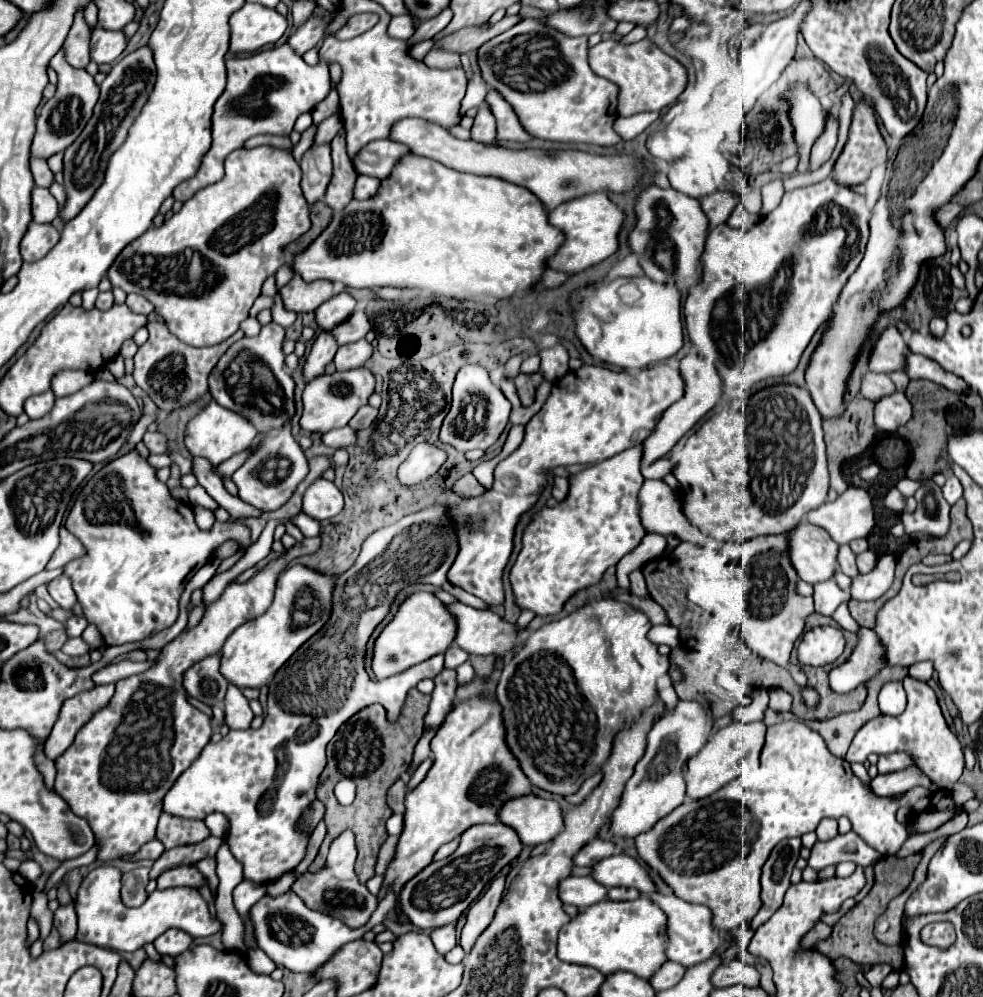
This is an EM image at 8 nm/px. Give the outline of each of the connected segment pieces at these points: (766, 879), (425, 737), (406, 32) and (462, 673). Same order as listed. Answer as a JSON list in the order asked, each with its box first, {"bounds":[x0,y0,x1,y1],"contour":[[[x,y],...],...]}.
[{"bounds":[750,838,800,930],"contour":[[[786,838],[778,842],[778,846],[772,850],[770,858],[762,866],[762,908],[752,918],[750,930],[756,930],[762,926],[780,906],[784,892],[790,886],[790,874],[794,870],[794,864],[800,856],[800,838]]]},{"bounds":[409,729,436,769],"contour":[[[424,729],[423,733],[415,746],[413,760],[409,766],[410,769],[417,769],[418,766],[431,756],[430,742],[435,736],[436,730]]]},{"bounds":[388,14,414,40],"contour":[[[408,14],[404,16],[394,16],[390,26],[388,26],[388,36],[398,38],[398,40],[408,40],[414,34],[414,26]]]},{"bounds":[458,662,474,686],"contour":[[[464,662],[462,666],[458,666],[458,684],[464,686],[464,684],[470,684],[474,680],[474,668],[470,662]]]}]

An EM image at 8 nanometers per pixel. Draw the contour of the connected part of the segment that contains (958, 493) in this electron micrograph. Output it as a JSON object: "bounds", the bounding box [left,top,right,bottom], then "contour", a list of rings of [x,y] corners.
{"bounds":[942,476,962,506],"contour":[[[948,476],[946,478],[946,484],[942,486],[942,496],[946,498],[946,502],[950,506],[962,498],[962,486],[960,486],[960,482],[958,482],[956,476]]]}

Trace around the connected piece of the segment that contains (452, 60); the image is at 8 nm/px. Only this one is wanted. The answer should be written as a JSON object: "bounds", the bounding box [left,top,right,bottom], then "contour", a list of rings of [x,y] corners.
{"bounds":[424,48,460,68],"contour":[[[434,48],[424,58],[424,64],[432,66],[432,68],[456,68],[456,66],[460,66],[460,56],[454,52],[444,52],[440,48]]]}

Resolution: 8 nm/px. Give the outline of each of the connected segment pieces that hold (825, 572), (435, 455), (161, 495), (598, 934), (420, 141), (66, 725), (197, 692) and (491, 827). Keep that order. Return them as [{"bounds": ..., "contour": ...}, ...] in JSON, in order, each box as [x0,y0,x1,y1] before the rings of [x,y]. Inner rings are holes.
[{"bounds":[788,522,838,584],"contour":[[[800,522],[788,530],[788,554],[798,578],[808,584],[830,580],[834,576],[838,544],[826,536],[824,528]]]},{"bounds":[396,442,446,486],"contour":[[[420,442],[412,448],[408,458],[398,466],[396,476],[405,486],[417,485],[437,473],[445,460],[446,452],[442,448],[430,442]]]},{"bounds":[64,450,246,646],"contour":[[[136,450],[112,460],[86,482],[64,522],[64,528],[88,550],[86,558],[68,562],[64,566],[64,574],[72,580],[84,618],[100,630],[106,646],[144,640],[164,628],[170,628],[178,618],[178,598],[196,571],[212,560],[214,548],[230,538],[234,540],[234,536],[246,536],[246,526],[236,520],[214,522],[210,530],[198,528],[194,522],[194,508],[184,502],[176,502],[168,488],[156,480],[154,468],[140,458]]]},{"bounds":[558,896,666,980],"contour":[[[640,896],[632,902],[614,902],[604,898],[588,908],[582,908],[576,918],[560,928],[558,958],[562,962],[592,966],[602,974],[624,970],[648,980],[654,970],[666,962],[662,934],[664,922],[664,912],[646,896]]]},{"bounds":[388,118,644,210],"contour":[[[404,118],[394,122],[388,138],[408,146],[412,154],[432,158],[448,168],[482,176],[496,176],[506,182],[524,186],[540,198],[546,210],[554,210],[562,202],[598,190],[626,192],[636,186],[640,182],[640,176],[644,174],[642,166],[632,156],[596,156],[576,150],[510,150],[502,146],[492,148],[474,140],[458,140],[446,128],[440,128],[438,124],[422,118]]]},{"bounds":[44,684,114,760],"contour":[[[102,684],[66,700],[50,736],[46,738],[44,744],[46,758],[56,760],[72,744],[76,732],[90,720],[90,716],[96,710],[102,710],[112,696],[114,696],[114,684]]]},{"bounds":[184,654,228,708],"contour":[[[214,654],[194,664],[194,668],[190,668],[184,676],[188,694],[210,708],[224,702],[228,688],[226,680],[222,680],[222,674],[218,672],[218,656],[220,654]]]},{"bounds":[400,824,522,930],"contour":[[[478,824],[462,834],[460,846],[452,856],[426,866],[422,874],[414,876],[414,880],[402,888],[400,908],[420,930],[452,924],[480,896],[486,884],[520,854],[520,850],[522,842],[512,828],[506,828],[504,824]]]}]

